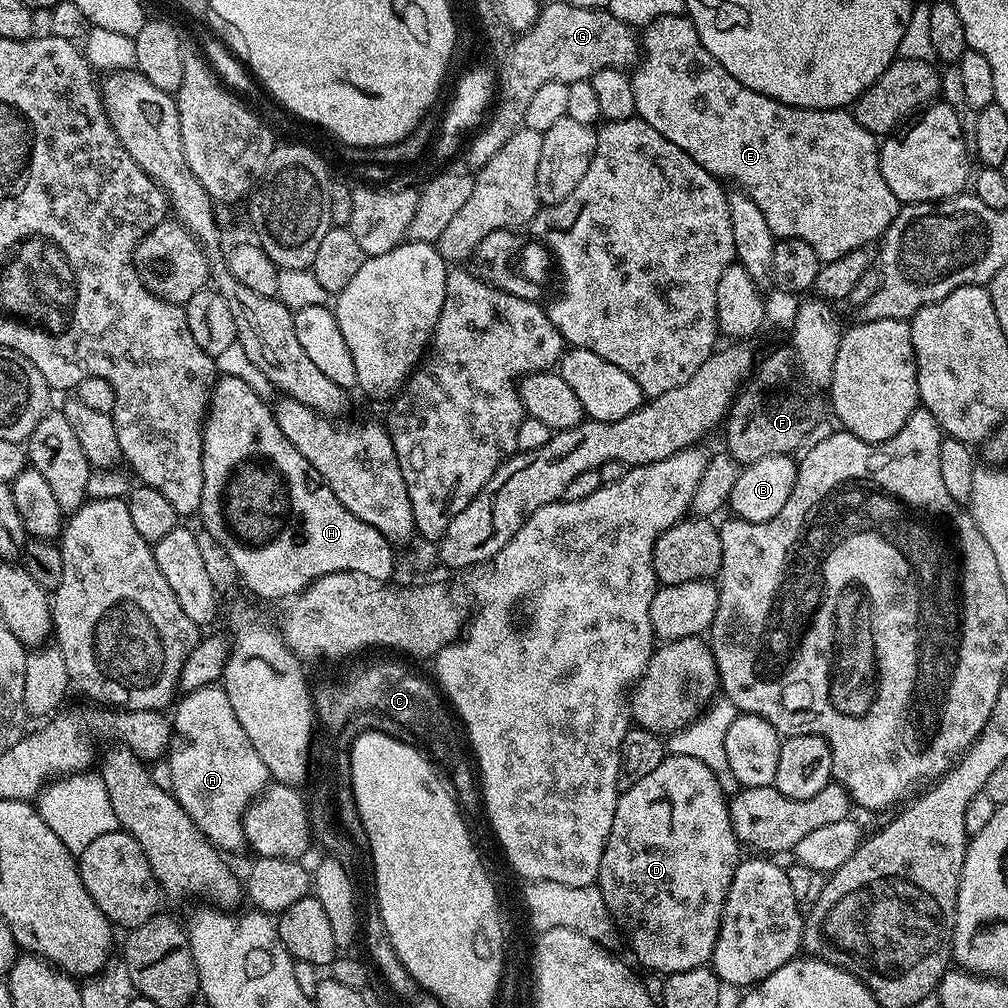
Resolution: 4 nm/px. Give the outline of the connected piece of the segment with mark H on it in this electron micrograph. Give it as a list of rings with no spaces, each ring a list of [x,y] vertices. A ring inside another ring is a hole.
[[[221,375],[217,379],[216,385],[212,388],[212,399],[208,402],[208,411],[204,422],[204,453],[202,454],[202,502],[198,513],[198,520],[201,520],[203,531],[208,532],[217,542],[224,547],[226,554],[230,554],[230,562],[234,562],[236,575],[241,585],[245,584],[256,596],[261,596],[264,600],[283,601],[289,596],[296,595],[297,592],[303,592],[308,585],[313,584],[319,576],[325,576],[331,572],[357,572],[366,574],[374,582],[388,582],[392,576],[392,551],[393,545],[374,526],[362,522],[330,490],[330,486],[298,454],[298,450],[285,438],[282,430],[276,425],[276,414],[271,407],[264,405],[264,400],[243,380],[240,376]]]

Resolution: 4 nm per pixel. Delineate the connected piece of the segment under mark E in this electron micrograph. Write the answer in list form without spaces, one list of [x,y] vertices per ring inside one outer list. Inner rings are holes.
[[[687,15],[657,16],[651,24],[643,29],[643,32],[638,40],[642,55],[631,73],[636,116],[650,126],[654,126],[654,130],[658,130],[658,134],[662,134],[662,138],[674,142],[674,146],[678,146],[678,150],[686,150],[686,154],[690,154],[690,158],[694,158],[694,162],[701,164],[717,180],[721,182],[733,180],[736,183],[733,185],[739,191],[745,192],[754,202],[754,206],[758,206],[758,210],[762,210],[762,215],[766,217],[766,222],[776,237],[781,240],[798,238],[802,242],[807,242],[814,250],[814,254],[818,254],[821,262],[837,260],[850,254],[852,250],[875,245],[883,237],[884,231],[888,229],[890,222],[894,222],[902,205],[900,199],[890,190],[890,186],[886,186],[886,178],[882,178],[878,137],[870,130],[866,130],[866,126],[858,126],[851,111],[830,108],[795,108],[789,104],[778,102],[766,94],[758,94],[754,90],[750,90],[750,86],[742,86],[742,82],[738,82],[738,78],[734,78],[734,74],[730,74],[730,70],[726,70],[726,66],[722,66],[722,62],[718,62],[718,58],[714,58],[710,54],[710,50],[706,50],[706,46],[702,46],[702,38],[698,38],[698,30]]]

